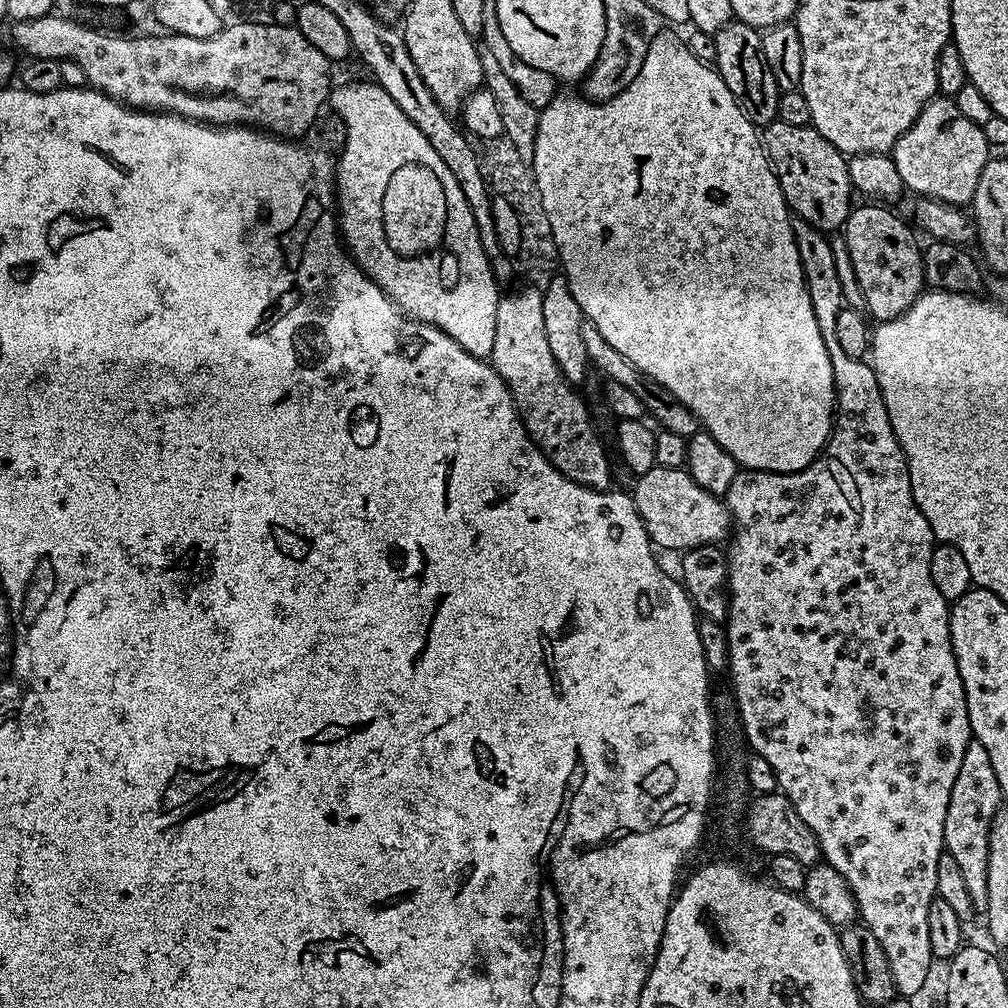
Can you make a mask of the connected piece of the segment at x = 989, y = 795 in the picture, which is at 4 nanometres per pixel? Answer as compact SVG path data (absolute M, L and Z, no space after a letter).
M969 739L966 754L962 754L962 766L958 766L958 778L954 778L954 790L950 790L950 806L946 806L944 846L958 862L970 893L970 902L977 910L987 906L987 858L990 854L991 823L1002 808L998 777L993 763L982 742Z

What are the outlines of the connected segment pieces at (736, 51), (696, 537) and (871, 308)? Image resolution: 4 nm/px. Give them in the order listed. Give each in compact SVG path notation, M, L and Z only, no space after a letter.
M739 22L728 23L715 34L717 72L726 82L730 94L740 103L740 108L748 115L748 119L757 126L772 123L776 119L780 87L774 82L774 74L770 74L770 66L766 62L764 41L757 29Z
M658 468L646 470L646 474L635 477L636 489L631 489L632 501L636 503L638 514L648 531L648 537L657 549L680 548L687 550L703 544L719 545L720 540L727 541L733 527L732 515L728 513L728 505L721 497L710 494L694 482L694 478L684 468Z
M876 202L853 207L842 229L850 262L854 262L854 274L858 274L858 286L862 286L868 303L867 311L870 316L872 312L871 319L876 322L901 316L926 288L922 248L916 245L917 233L888 208L891 207Z

